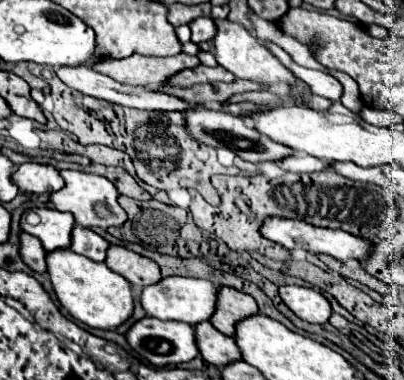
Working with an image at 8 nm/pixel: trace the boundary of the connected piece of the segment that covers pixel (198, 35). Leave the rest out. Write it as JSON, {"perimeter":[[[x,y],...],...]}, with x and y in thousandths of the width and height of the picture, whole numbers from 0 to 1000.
{"perimeter":[[[500,42],[500,47],[485,47],[470,58],[470,79],[475,79],[475,111],[490,116],[490,111],[515,111],[530,100],[530,84],[535,84],[535,63],[520,42]]]}

